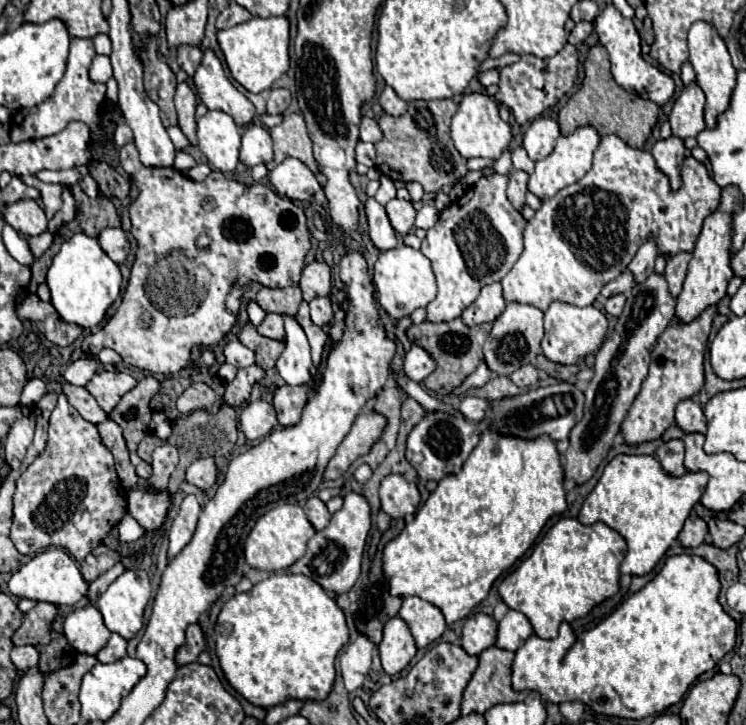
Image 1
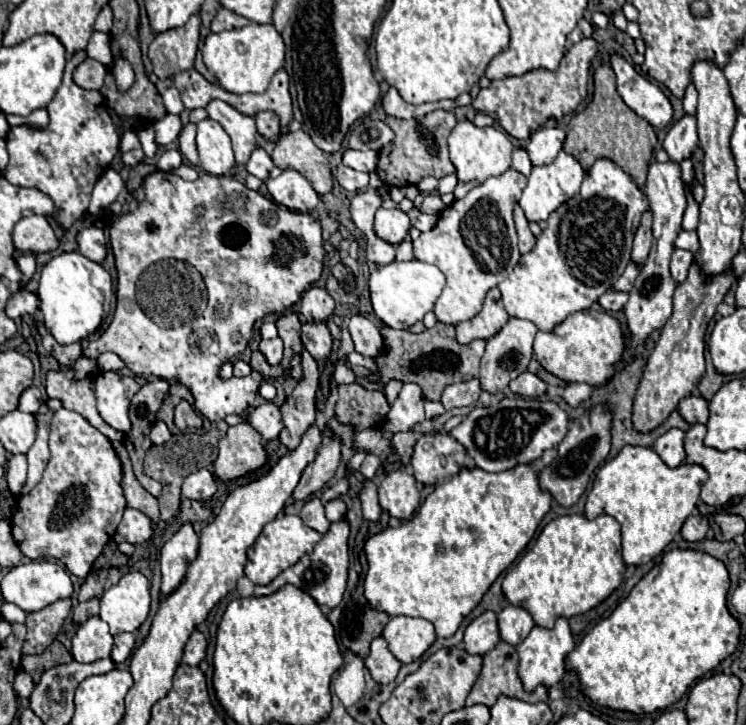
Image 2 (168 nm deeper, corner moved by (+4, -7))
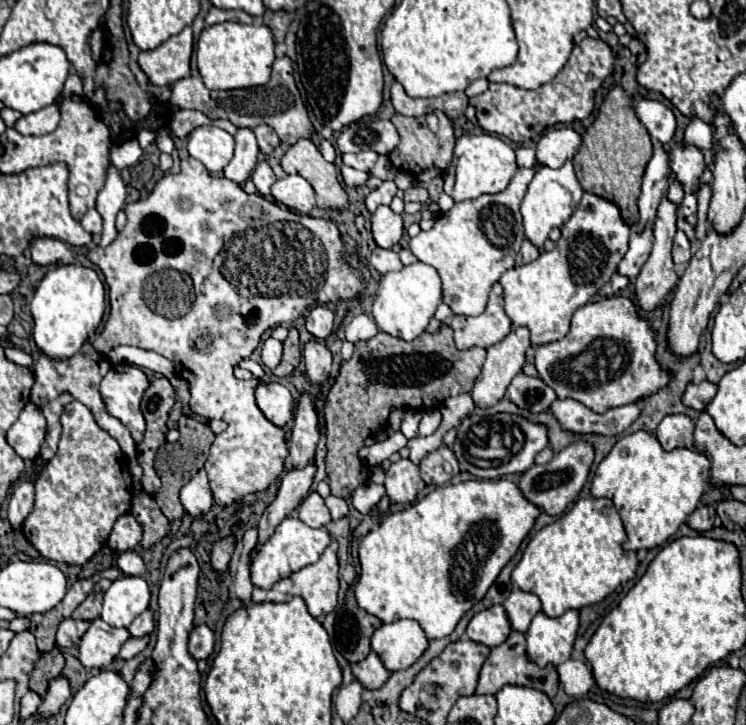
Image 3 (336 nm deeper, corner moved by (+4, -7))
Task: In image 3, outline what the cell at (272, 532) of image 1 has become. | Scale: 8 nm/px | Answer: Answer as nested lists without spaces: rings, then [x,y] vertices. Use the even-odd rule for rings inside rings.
[[[285,518],[275,534],[261,546],[261,552],[255,556],[255,560],[251,562],[251,582],[257,588],[265,588],[269,590],[275,582],[291,576],[295,570],[301,570],[309,564],[315,564],[319,560],[319,556],[323,554],[323,550],[331,544],[329,532],[325,528],[311,528],[305,522],[301,522],[299,518]]]

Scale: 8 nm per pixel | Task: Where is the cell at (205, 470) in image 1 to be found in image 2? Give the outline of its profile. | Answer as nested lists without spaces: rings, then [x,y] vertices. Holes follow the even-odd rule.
[[[205,468],[189,474],[183,482],[183,496],[191,498],[191,500],[203,502],[203,500],[209,500],[215,492],[217,492],[215,476]]]

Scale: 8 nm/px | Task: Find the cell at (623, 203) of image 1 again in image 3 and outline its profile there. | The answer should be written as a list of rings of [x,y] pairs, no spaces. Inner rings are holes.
[[[585,192],[577,210],[573,212],[573,216],[563,224],[561,238],[557,240],[557,248],[553,252],[543,252],[535,262],[527,264],[527,266],[513,268],[503,274],[501,284],[505,290],[505,312],[511,318],[513,326],[529,328],[531,346],[549,344],[549,342],[555,342],[567,334],[573,312],[577,308],[585,306],[617,270],[621,258],[627,252],[629,234],[631,234],[631,226],[627,226],[621,220],[621,212],[613,202]]]

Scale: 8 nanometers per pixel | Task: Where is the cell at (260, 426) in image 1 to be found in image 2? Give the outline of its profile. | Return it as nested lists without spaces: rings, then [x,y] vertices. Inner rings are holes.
[[[265,402],[255,408],[255,412],[249,416],[249,424],[261,434],[263,442],[275,440],[283,428],[281,412],[273,402]]]

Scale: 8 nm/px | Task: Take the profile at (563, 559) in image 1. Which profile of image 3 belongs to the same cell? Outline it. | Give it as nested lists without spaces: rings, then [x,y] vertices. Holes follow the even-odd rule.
[[[579,498],[571,510],[567,510],[559,520],[553,524],[541,528],[531,542],[527,544],[521,562],[513,570],[513,586],[519,586],[525,592],[533,592],[541,598],[543,612],[551,618],[561,616],[563,612],[575,608],[583,608],[595,602],[601,602],[605,596],[609,596],[619,584],[625,584],[635,578],[637,570],[637,554],[635,552],[625,552],[623,542],[625,542],[625,530],[623,522],[619,518],[617,508],[609,498]]]

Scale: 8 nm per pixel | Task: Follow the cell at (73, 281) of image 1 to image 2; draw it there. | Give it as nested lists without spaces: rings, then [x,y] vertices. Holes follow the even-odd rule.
[[[63,252],[43,266],[37,294],[41,298],[39,310],[43,312],[47,330],[59,344],[71,344],[91,336],[99,328],[105,308],[109,308],[113,298],[113,284],[109,272],[101,264],[79,252]]]

